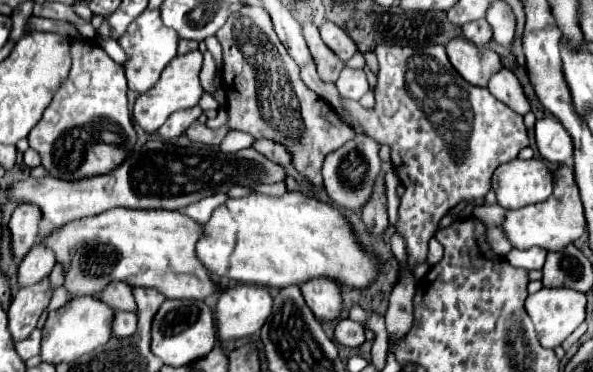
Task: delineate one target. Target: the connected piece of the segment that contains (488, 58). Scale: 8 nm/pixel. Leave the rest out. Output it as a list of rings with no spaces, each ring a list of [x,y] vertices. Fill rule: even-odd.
[[[462,37],[452,39],[446,45],[446,53],[454,69],[472,85],[486,87],[490,75],[502,67],[500,55],[490,47],[478,47]]]

